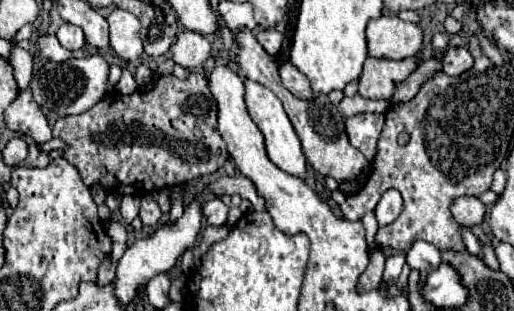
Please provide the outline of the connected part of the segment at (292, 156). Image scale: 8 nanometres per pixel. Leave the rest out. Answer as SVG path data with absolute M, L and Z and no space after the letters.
M244 79L246 83L246 105L248 105L248 111L250 111L250 117L252 121L258 125L258 129L262 131L264 139L266 139L266 153L268 153L268 159L280 167L282 171L294 175L294 177L300 177L304 179L306 177L306 157L302 155L302 147L300 147L300 139L282 107L282 101L266 87L262 87L260 83L250 83L248 79Z

